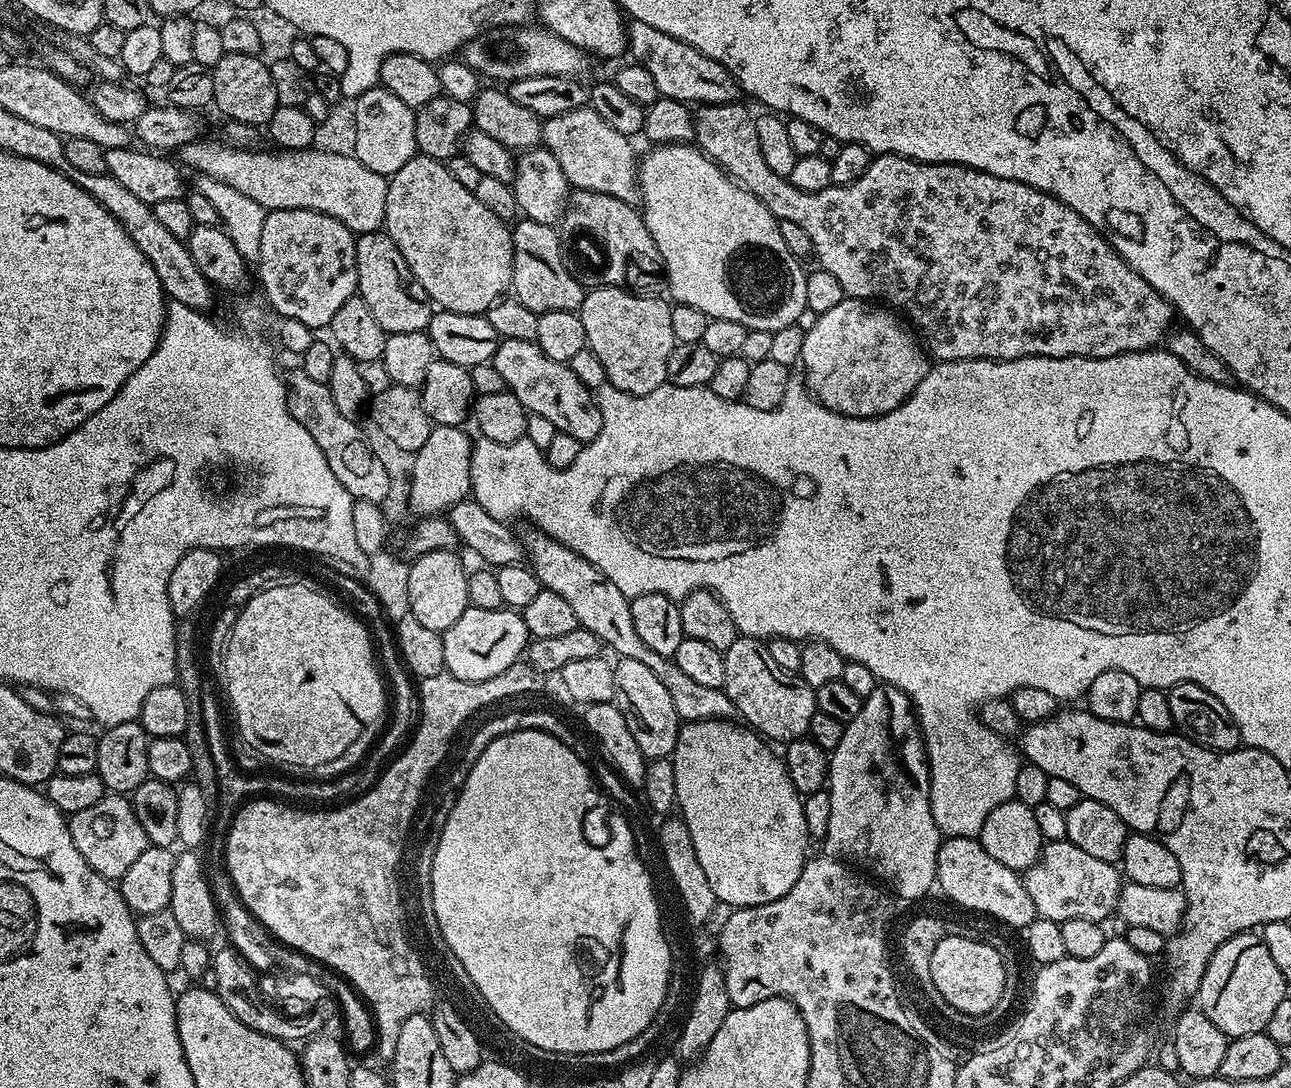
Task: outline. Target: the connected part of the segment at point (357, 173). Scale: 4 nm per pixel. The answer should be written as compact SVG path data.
M208 139L195 140L178 150L179 163L185 169L193 168L193 173L234 186L234 190L254 198L266 210L314 210L330 214L330 218L338 218L338 222L357 234L384 228L389 177L370 170L354 155L324 152L315 146L293 152L256 152L255 147L237 148Z

